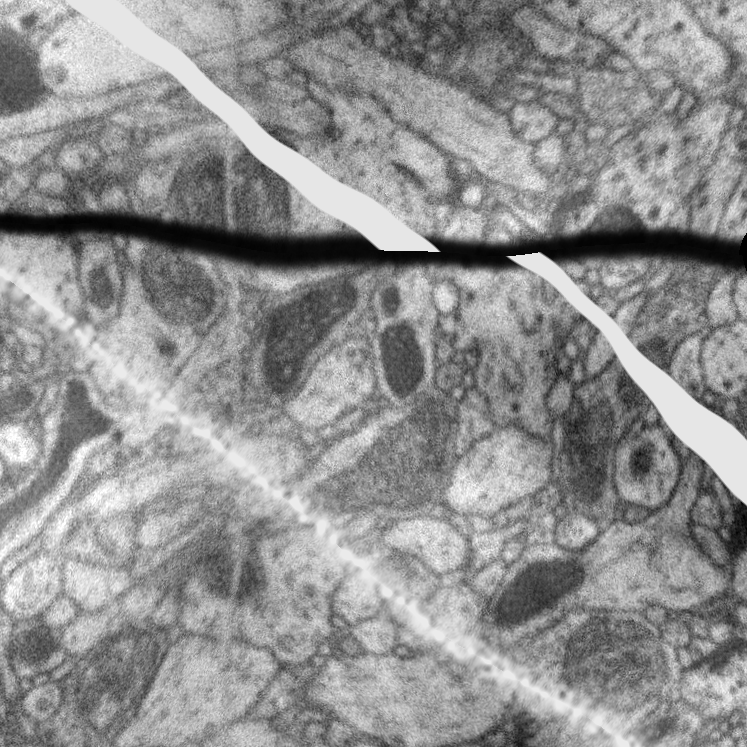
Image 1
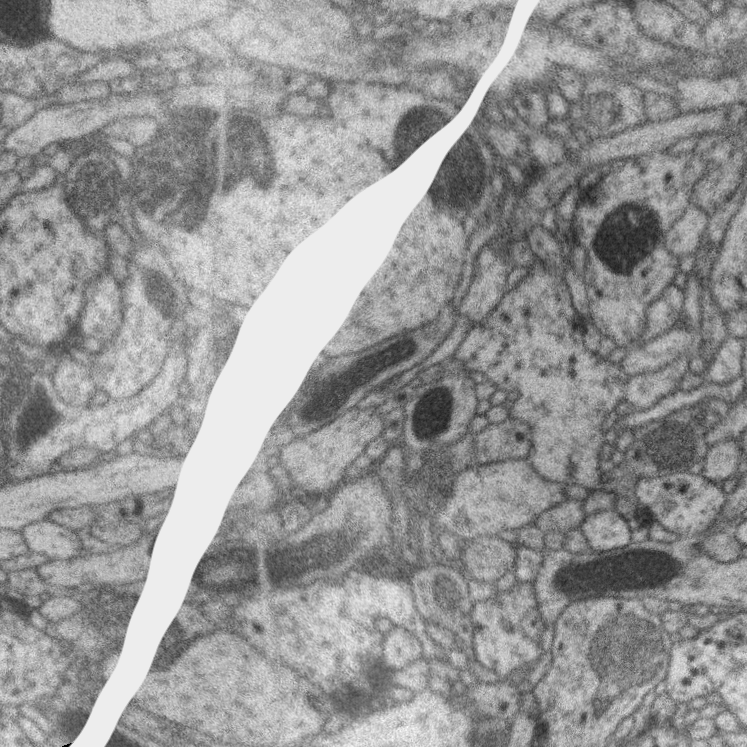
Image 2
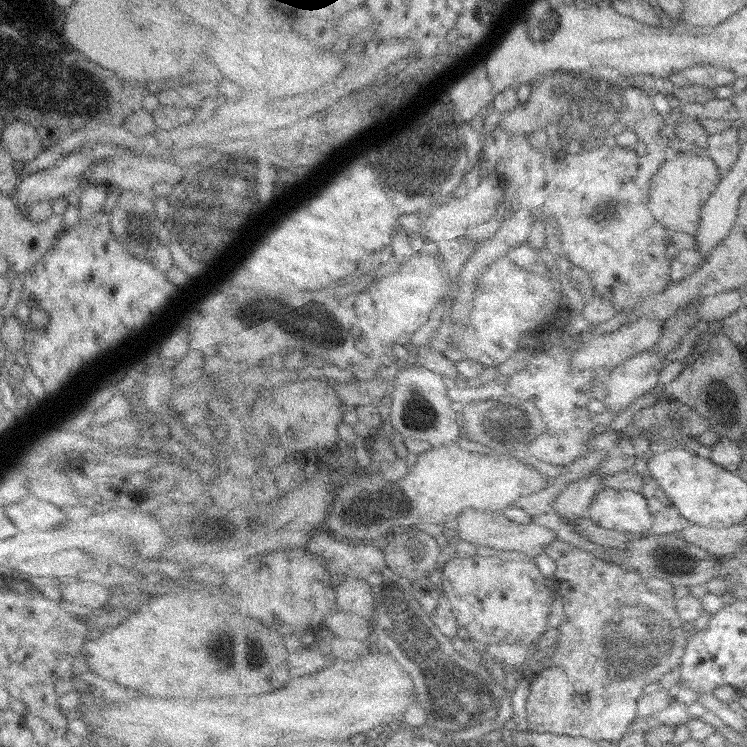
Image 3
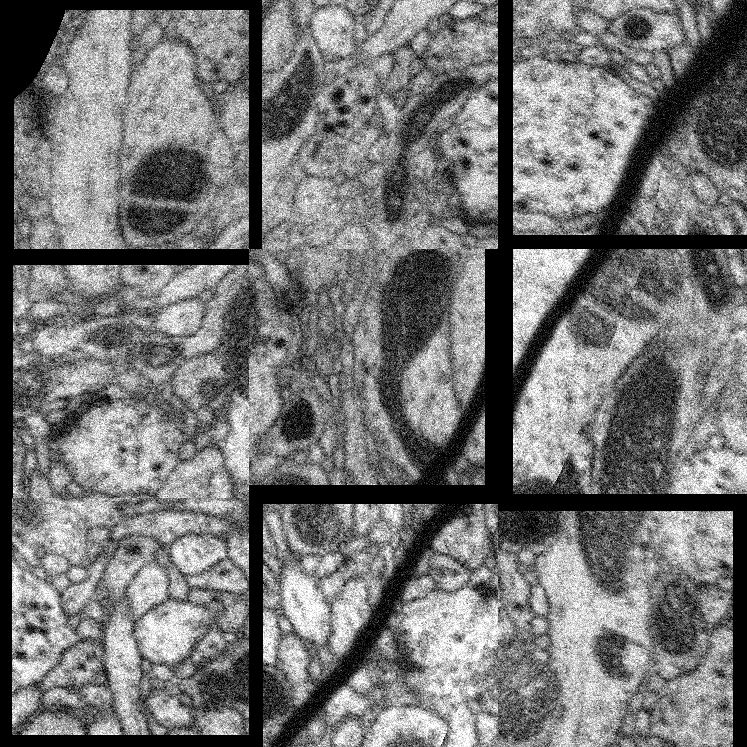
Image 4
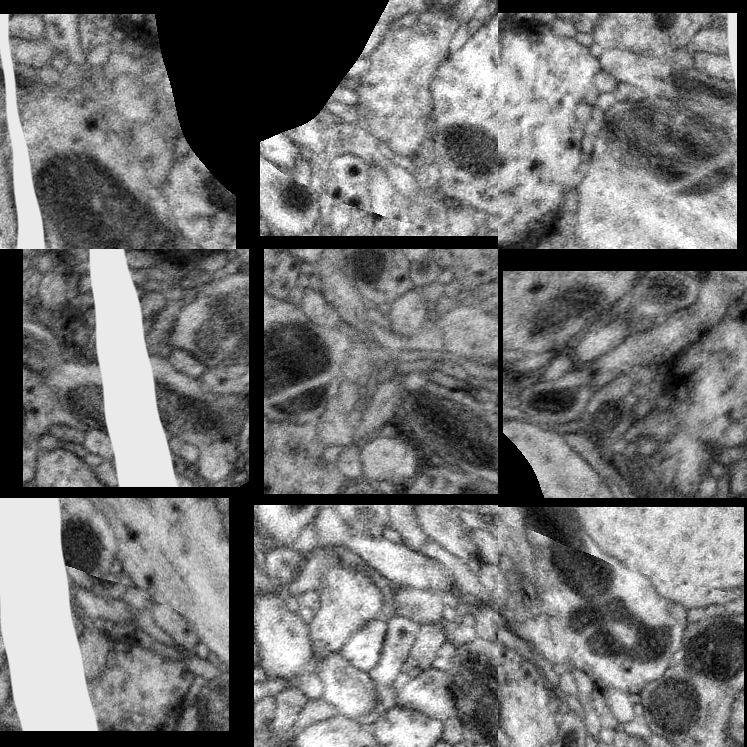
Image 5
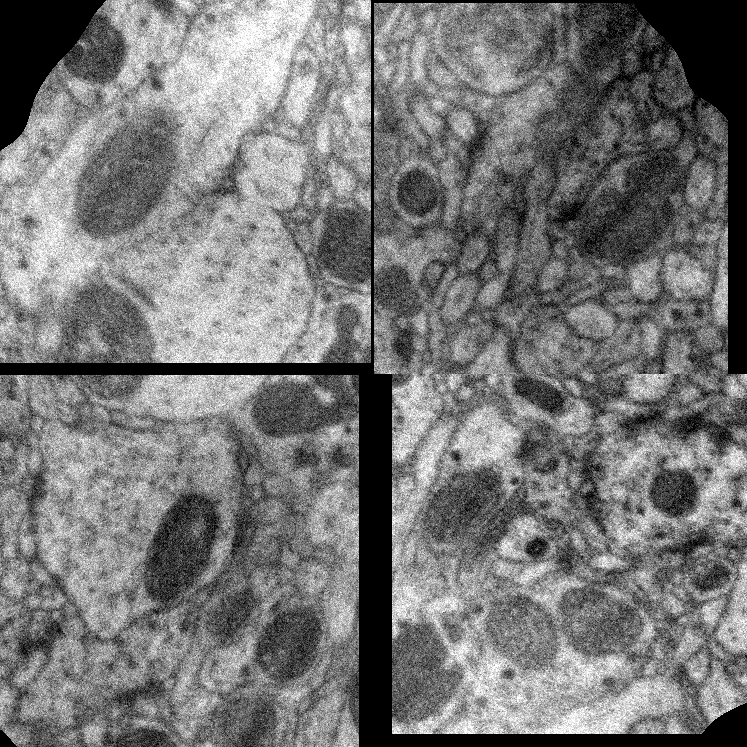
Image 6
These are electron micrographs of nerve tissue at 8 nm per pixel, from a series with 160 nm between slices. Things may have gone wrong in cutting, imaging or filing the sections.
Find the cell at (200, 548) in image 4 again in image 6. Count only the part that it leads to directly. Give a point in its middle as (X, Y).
(595, 319)

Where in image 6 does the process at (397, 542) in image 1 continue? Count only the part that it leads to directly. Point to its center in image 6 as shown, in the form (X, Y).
(651, 379)

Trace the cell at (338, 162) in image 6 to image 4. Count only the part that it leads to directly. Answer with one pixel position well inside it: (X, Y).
(449, 575)

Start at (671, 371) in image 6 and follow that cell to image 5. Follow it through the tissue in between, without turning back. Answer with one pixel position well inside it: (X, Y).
(332, 741)

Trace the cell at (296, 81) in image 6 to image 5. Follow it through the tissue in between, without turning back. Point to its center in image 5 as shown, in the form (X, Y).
(168, 621)

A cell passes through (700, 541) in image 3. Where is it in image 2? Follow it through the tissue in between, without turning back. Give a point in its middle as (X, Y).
(723, 547)

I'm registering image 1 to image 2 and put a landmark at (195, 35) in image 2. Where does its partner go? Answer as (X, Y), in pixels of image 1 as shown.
(201, 44)

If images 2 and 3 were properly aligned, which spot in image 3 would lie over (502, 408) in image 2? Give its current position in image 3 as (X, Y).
(482, 393)

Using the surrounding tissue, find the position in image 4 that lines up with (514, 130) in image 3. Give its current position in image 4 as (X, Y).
(513, 606)

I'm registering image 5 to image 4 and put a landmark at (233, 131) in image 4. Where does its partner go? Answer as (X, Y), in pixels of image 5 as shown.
(306, 309)

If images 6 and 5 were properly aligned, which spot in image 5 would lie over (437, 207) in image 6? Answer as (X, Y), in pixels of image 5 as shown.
(45, 260)

